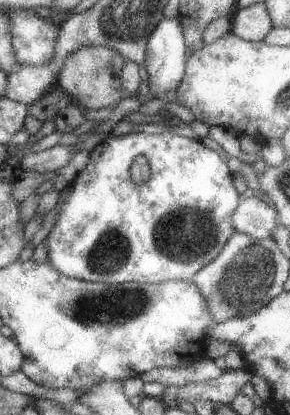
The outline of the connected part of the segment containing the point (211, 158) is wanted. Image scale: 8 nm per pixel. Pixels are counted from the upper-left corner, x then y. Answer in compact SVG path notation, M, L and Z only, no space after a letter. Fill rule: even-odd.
M130 132L109 137L103 142L99 142L89 154L88 164L74 177L74 180L70 183L66 191L66 196L59 199L57 203L58 213L56 222L45 238L48 253L47 261L65 276L85 282L106 285L121 284L124 282L159 284L166 280L187 280L195 273L198 273L207 263L210 263L222 251L230 236L235 232L232 223L232 214L242 200L242 196L238 194L238 191L232 184L234 173L228 169L228 163L220 150L210 150L198 140L191 140L178 134L171 134L170 132L164 132L162 134ZM138 155L144 155L146 157L150 176L144 183L136 184L130 178L130 166Z

